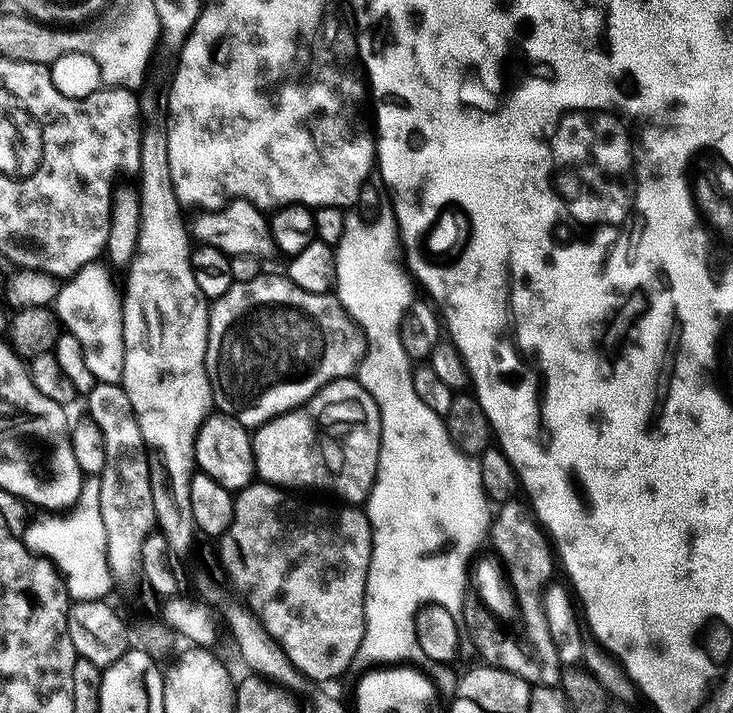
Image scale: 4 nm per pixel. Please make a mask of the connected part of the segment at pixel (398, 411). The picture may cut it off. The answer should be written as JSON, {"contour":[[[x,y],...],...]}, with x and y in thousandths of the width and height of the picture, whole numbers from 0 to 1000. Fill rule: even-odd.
{"contour":[[[524,289],[509,309],[501,309],[486,296],[468,299],[464,337],[456,345],[456,414],[495,473],[497,496],[488,512],[488,532],[518,576],[518,641],[513,675],[499,703],[508,739],[508,781],[497,829],[497,881],[508,881],[508,875],[518,881],[518,870],[524,870],[524,881],[529,881],[529,870],[535,870],[535,881],[540,881],[540,870],[551,875],[557,864],[568,864],[580,847],[600,847],[618,861],[632,860],[633,829],[641,825],[641,792],[651,778],[649,767],[662,762],[667,750],[668,703],[658,682],[653,649],[622,628],[607,590],[587,575],[587,569],[570,558],[570,547],[565,547],[565,506],[557,498],[546,466],[551,445],[565,425],[565,401],[543,363],[546,324],[540,320],[538,295]]]}

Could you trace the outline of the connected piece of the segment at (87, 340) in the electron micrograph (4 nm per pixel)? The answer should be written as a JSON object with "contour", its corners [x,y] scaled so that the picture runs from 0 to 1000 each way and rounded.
{"contour":[[[127,367],[109,377],[91,396],[80,400],[74,422],[74,442],[86,464],[104,474],[123,513],[123,525],[138,539],[164,539],[169,518],[169,475],[166,474],[166,418],[153,401],[149,377]]]}

